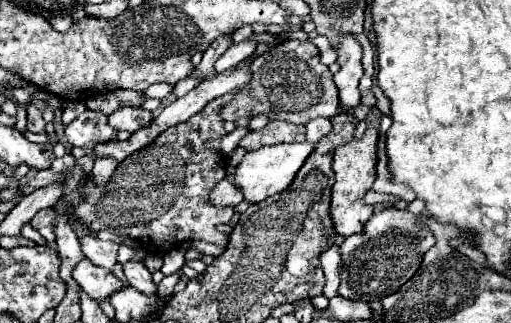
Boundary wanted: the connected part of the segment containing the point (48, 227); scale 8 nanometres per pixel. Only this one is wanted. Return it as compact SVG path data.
M47 208L47 210L39 210L39 214L35 214L35 218L31 220L31 226L47 240L49 246L55 246L55 210Z

